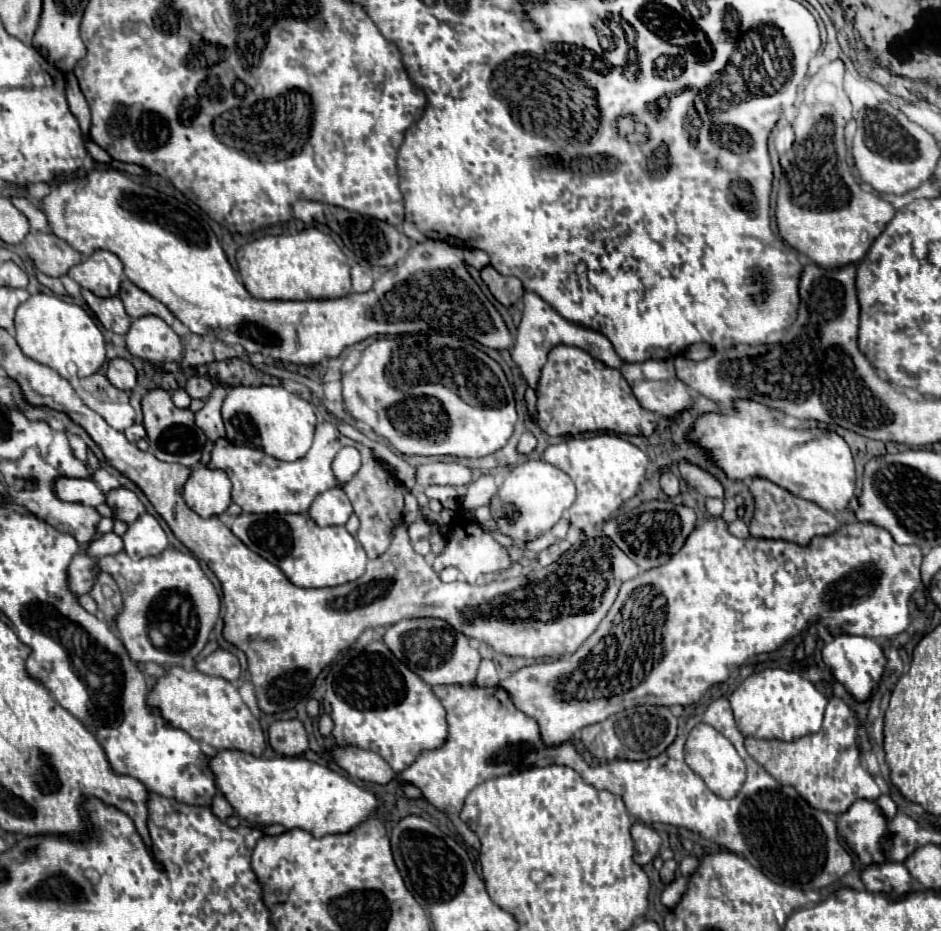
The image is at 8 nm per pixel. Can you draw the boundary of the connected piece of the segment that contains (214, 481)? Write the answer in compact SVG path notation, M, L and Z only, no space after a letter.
M194 467L188 481L184 483L182 497L186 505L200 517L222 515L230 505L232 483L220 469Z

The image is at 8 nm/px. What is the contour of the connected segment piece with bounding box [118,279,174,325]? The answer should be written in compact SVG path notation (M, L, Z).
M128 279L122 281L118 297L122 299L124 309L126 309L126 313L128 313L132 319L138 319L138 317L142 317L142 315L158 315L158 317L162 317L168 325L174 323L174 315L168 311L166 305L162 305L160 301L156 301L154 297L150 297L146 291L142 291L140 287L136 287L136 285L134 285L132 281L128 281Z

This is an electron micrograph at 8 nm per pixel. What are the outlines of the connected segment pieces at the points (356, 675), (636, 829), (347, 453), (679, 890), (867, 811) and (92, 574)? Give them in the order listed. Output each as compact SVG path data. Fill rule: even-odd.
M374 641L364 651L346 651L326 677L324 711L334 721L334 743L356 745L378 753L394 773L408 769L426 749L438 749L448 739L446 709L414 671L410 671L382 643Z
M636 821L636 823L632 825L632 837L634 837L634 841L636 841L634 861L636 861L638 865L650 863L650 861L658 855L658 849L660 849L660 843L662 843L660 835L658 835L652 827Z
M344 447L334 457L334 475L340 483L346 483L360 467L360 453L354 447Z
M676 877L672 883L668 883L666 885L666 889L664 889L664 893L662 893L662 903L666 905L666 907L674 907L678 901L680 901L680 897L682 897L682 893L684 893L684 889L686 889L686 877Z
M856 801L848 813L838 815L838 833L856 851L862 865L886 861L880 839L888 831L888 819L874 801Z
M78 553L72 559L72 565L68 569L68 583L72 585L72 591L78 595L90 593L98 579L98 563L94 557Z

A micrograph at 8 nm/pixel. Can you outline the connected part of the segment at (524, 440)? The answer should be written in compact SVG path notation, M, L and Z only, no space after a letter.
M524 431L520 437L520 443L518 443L518 451L520 453L532 453L534 447L536 447L536 437L530 431Z

